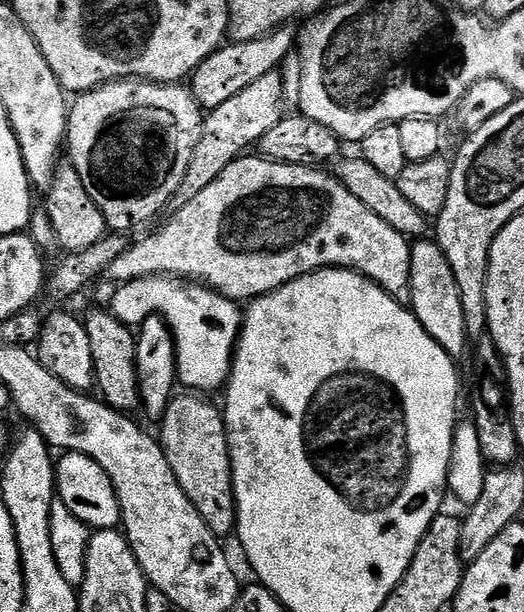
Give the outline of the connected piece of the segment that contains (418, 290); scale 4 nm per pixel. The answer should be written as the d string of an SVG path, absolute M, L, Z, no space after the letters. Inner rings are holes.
M423 237L410 248L410 302L409 310L414 312L420 325L452 357L467 354L468 336L464 329L464 305L460 305L460 289L456 289L456 277L452 277L452 265L448 265L448 257L440 249L440 245L433 238Z

